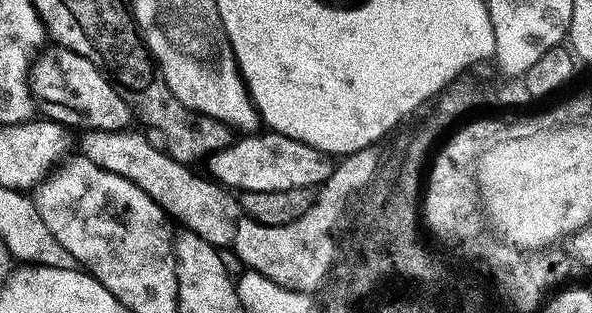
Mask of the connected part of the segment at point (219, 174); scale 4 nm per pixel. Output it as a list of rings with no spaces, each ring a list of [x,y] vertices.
[[[270,131],[247,135],[210,158],[210,176],[230,191],[244,193],[280,193],[315,191],[334,174],[336,162],[330,156],[300,141]]]

